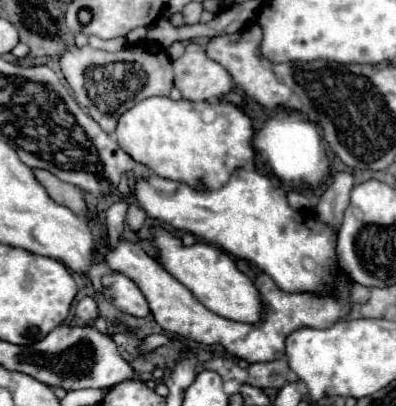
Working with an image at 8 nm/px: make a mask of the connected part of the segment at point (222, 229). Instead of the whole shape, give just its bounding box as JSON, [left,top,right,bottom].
[121,169,337,293]

